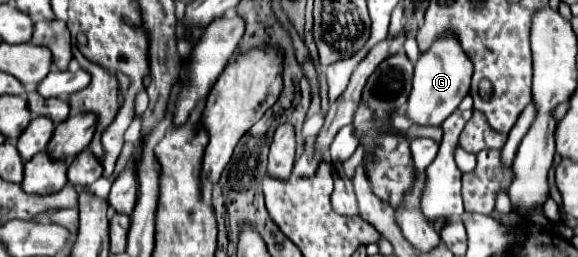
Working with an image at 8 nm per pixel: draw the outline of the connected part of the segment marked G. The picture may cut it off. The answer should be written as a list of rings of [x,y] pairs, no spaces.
[[[443,36],[439,44],[433,44],[415,64],[413,90],[407,100],[407,118],[413,124],[421,126],[441,126],[443,120],[457,110],[459,102],[467,96],[471,84],[471,60],[459,48],[459,42],[453,36]]]

